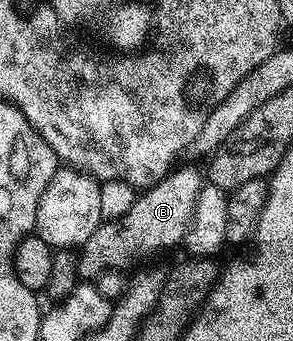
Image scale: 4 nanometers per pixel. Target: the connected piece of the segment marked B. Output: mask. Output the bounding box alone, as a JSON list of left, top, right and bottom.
[78,166,205,281]

